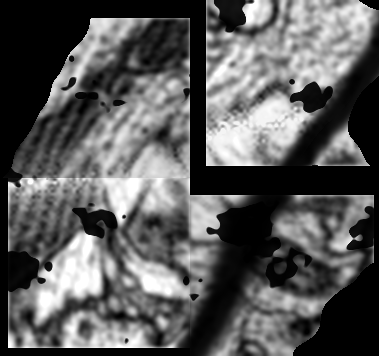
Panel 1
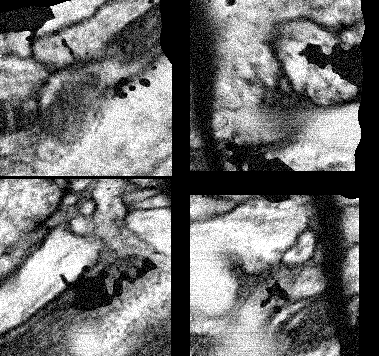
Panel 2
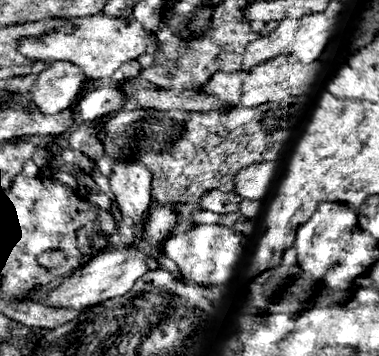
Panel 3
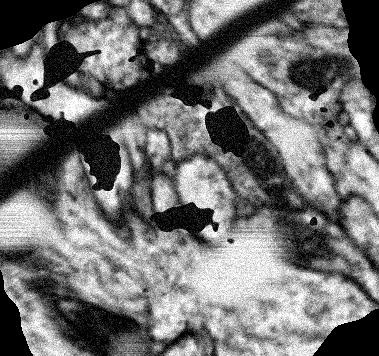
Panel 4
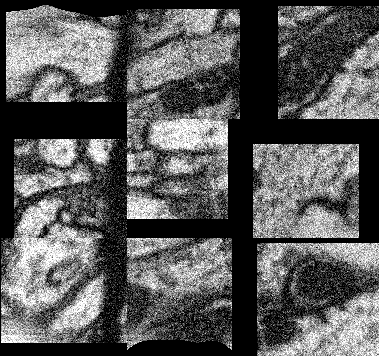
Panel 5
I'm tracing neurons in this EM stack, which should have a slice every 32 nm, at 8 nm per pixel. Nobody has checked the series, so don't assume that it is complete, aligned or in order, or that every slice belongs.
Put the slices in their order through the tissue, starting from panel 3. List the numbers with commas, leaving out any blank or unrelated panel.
3, 5, 1, 2, 4

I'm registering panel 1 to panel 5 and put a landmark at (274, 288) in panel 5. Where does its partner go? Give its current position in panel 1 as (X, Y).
(139, 82)

